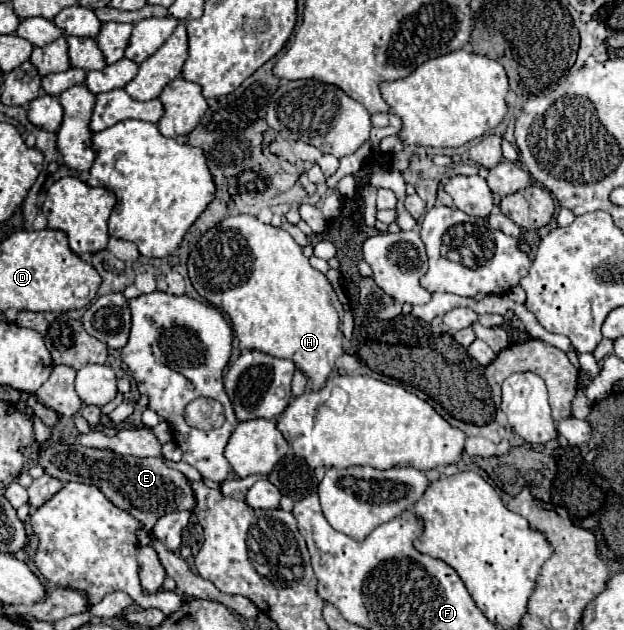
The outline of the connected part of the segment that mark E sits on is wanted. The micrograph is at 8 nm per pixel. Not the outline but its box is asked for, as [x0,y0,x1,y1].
[38,442,196,530]

